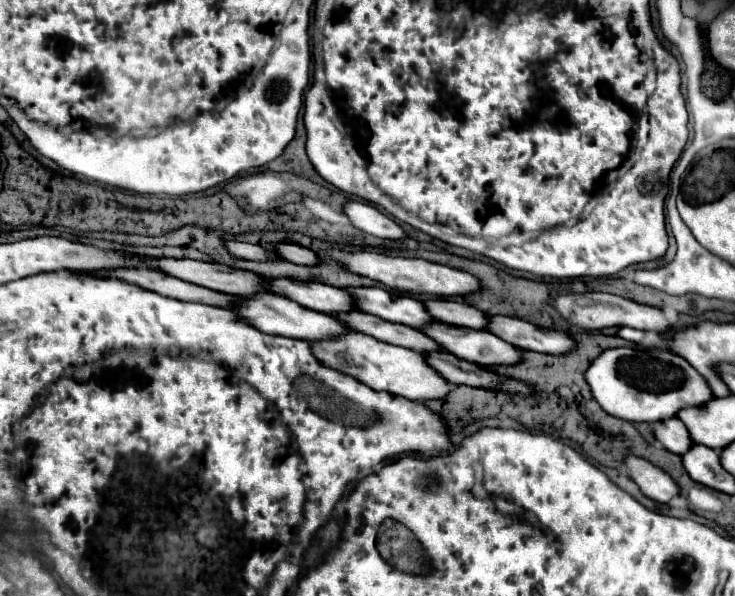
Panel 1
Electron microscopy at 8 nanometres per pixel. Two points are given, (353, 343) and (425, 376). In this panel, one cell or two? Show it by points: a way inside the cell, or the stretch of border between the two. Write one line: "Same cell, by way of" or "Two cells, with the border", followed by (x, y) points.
Same cell, by way of (388, 358)

